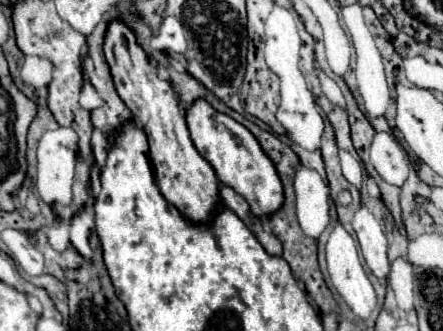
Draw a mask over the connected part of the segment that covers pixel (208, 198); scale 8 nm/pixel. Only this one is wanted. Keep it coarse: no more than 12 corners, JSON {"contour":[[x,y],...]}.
{"contour":[[123,20],[103,52],[147,134],[161,194],[207,222],[219,180],[197,152],[173,86]]}

